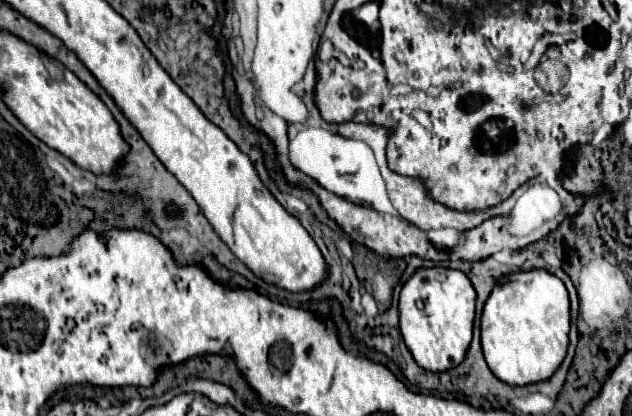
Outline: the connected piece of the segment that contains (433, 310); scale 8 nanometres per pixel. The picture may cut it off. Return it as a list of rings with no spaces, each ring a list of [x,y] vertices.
[[[421,268],[403,286],[399,318],[405,346],[415,362],[427,372],[445,372],[465,360],[473,340],[477,294],[467,276],[451,268]]]

